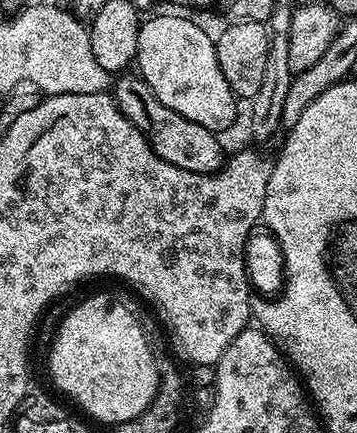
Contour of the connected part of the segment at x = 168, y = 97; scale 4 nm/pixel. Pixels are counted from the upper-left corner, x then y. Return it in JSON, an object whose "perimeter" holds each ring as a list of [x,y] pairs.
{"perimeter":[[[152,16],[149,20],[147,17],[140,26],[140,33],[138,34],[138,50],[136,51],[134,64],[135,67],[140,67],[140,69],[138,69],[138,75],[140,79],[144,80],[150,86],[152,93],[170,110],[182,114],[182,118],[186,118],[190,122],[198,122],[198,126],[206,126],[211,132],[217,134],[223,133],[223,128],[228,128],[235,122],[238,98],[230,90],[230,86],[226,86],[226,78],[222,78],[222,66],[218,66],[218,54],[216,53],[216,45],[213,37],[211,35],[208,37],[194,21],[187,20],[184,16]]]}

